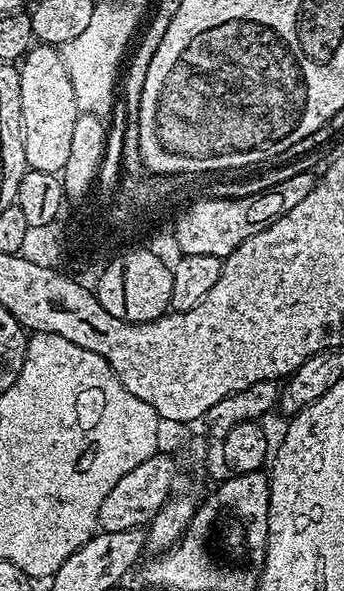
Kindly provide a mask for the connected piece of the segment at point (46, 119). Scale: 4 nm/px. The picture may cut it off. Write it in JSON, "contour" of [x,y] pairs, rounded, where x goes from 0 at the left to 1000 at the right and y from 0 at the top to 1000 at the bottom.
{"contour":[[[160,76],[93,78],[67,95],[52,124],[78,281],[93,289],[180,291],[212,240],[212,212],[224,212],[224,198],[235,190],[174,81]]]}

